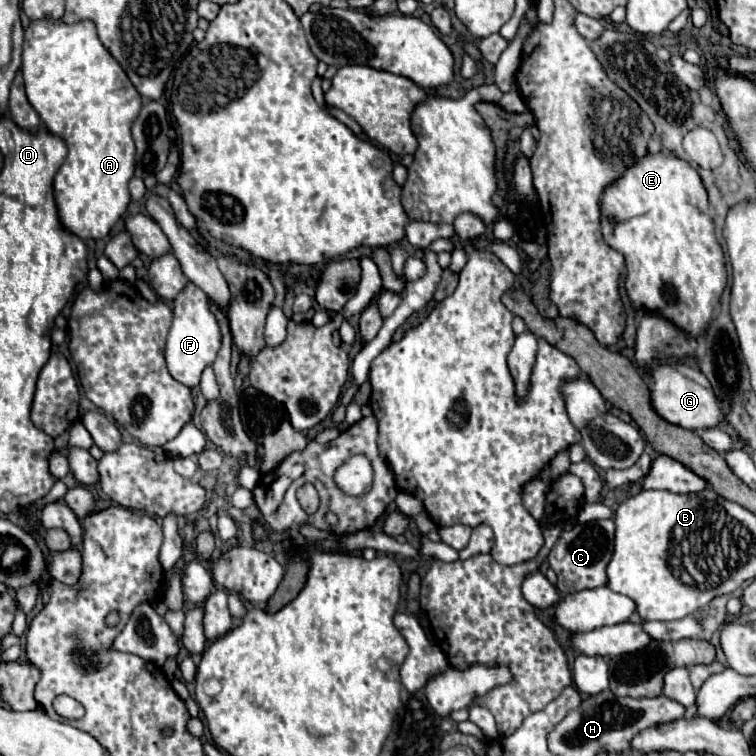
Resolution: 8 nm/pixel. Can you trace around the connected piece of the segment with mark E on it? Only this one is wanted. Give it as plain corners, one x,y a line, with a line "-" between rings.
663,150
637,158
601,194
603,238
625,256
625,288
633,306
657,312
693,336
711,320
727,282
723,250
707,212
709,200
699,172

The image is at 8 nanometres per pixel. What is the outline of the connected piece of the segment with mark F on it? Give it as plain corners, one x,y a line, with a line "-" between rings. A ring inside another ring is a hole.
189,282
177,296
175,296
175,306
173,306
173,324
169,330
167,338
167,348
165,348
165,360
171,376
189,386
195,388
199,386
199,378
205,366
215,362
217,350
221,346
221,332
215,314
209,310
209,298
203,290
199,290
193,282

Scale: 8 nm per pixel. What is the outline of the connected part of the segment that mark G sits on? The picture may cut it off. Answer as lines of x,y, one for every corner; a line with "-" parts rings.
671,364
655,368
651,382
651,402
659,416
687,430
717,428
725,420
723,410
719,410
719,400
711,390
711,382
707,382
707,376
701,370
691,368
687,364

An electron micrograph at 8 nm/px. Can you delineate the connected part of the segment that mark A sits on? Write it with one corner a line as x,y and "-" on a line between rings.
53,18
31,20
25,30
21,70
27,98
41,116
41,122
49,132
61,136
69,148
63,166
55,174
55,200
63,226
83,240
107,236
111,226
127,214
127,204
131,200
127,188
135,162
131,126
141,110
141,94
135,90
111,52
99,42
95,24
91,20
81,20
77,24
65,24
63,20

